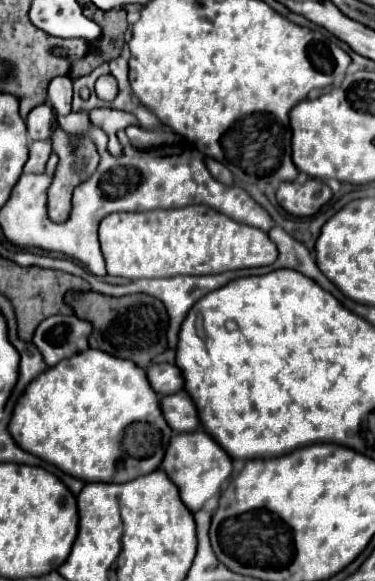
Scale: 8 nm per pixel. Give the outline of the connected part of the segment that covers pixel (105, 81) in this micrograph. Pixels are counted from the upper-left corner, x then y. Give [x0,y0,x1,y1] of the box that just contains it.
[95,74,117,100]

